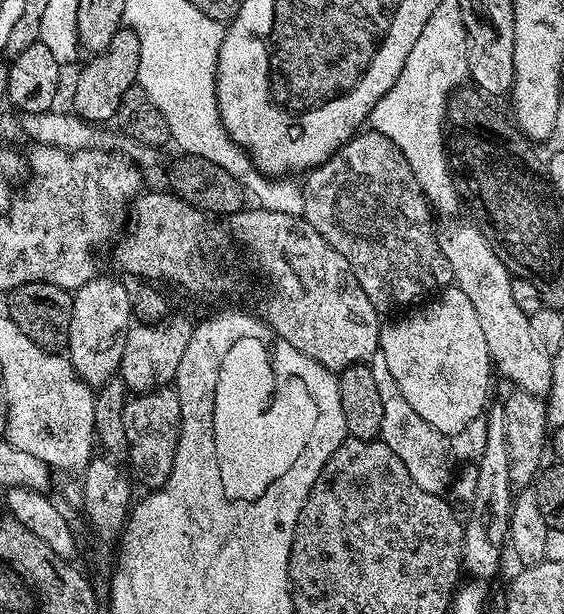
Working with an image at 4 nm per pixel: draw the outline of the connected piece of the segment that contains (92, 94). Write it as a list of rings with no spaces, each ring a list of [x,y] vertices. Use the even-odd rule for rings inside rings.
[[[121,27],[109,39],[109,47],[103,52],[94,54],[91,62],[80,71],[79,81],[71,93],[71,105],[76,117],[88,123],[95,121],[114,122],[117,107],[121,107],[121,95],[129,91],[129,87],[137,84],[138,68],[141,64],[141,43],[133,30]]]

